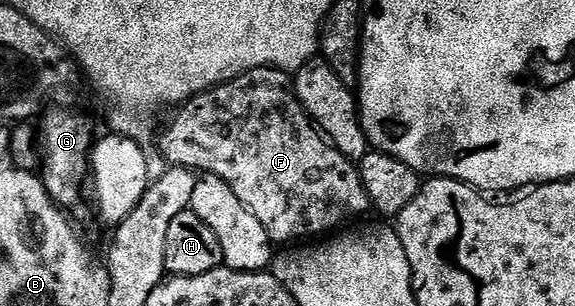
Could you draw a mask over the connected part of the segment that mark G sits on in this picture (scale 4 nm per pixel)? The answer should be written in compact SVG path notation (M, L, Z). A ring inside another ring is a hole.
M50 109L42 114L39 129L37 125L37 153L41 158L41 169L43 165L41 180L55 204L72 211L83 201L83 180L88 180L91 168L91 125L71 109Z

